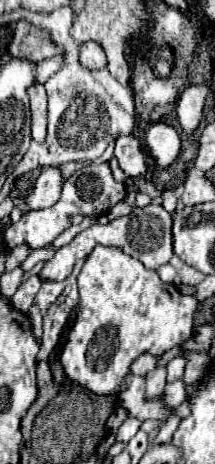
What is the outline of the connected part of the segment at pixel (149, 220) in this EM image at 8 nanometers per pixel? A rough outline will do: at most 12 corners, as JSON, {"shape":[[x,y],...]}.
{"shape":[[134,208],[82,230],[44,262],[40,280],[62,282],[96,244],[122,248],[148,270],[174,256],[172,216]]}

